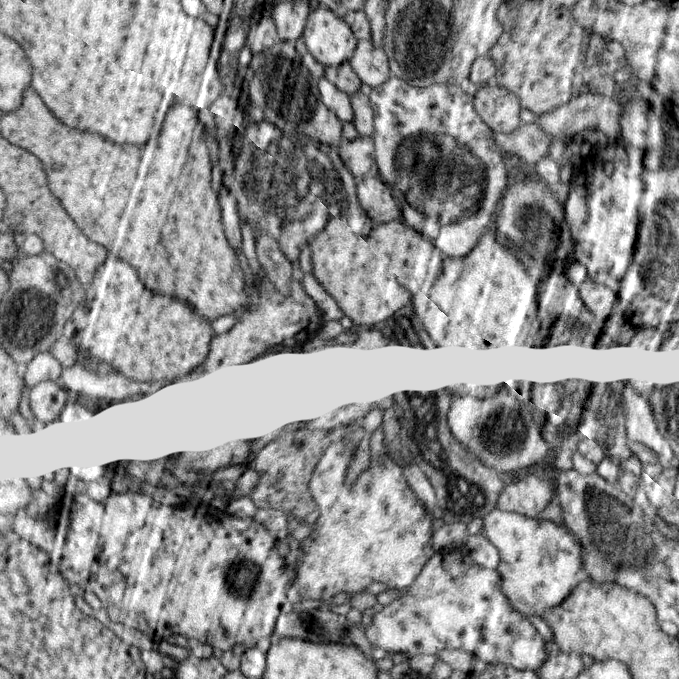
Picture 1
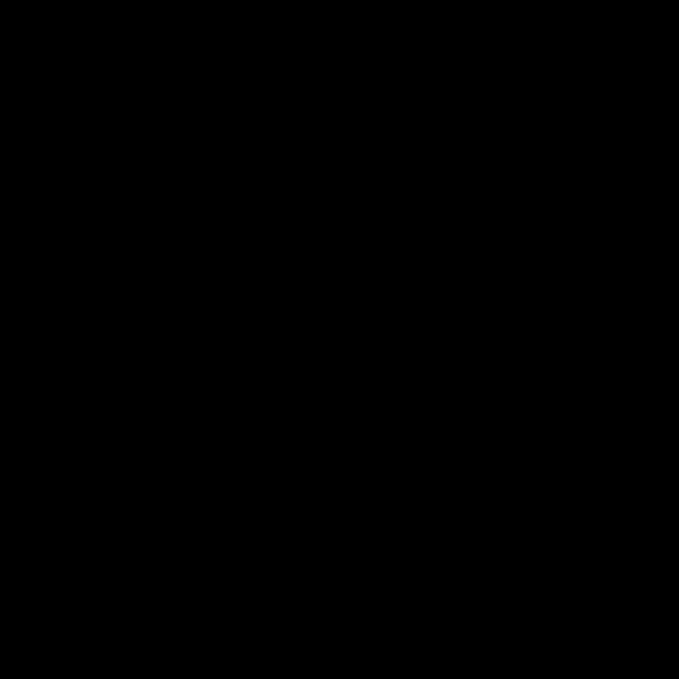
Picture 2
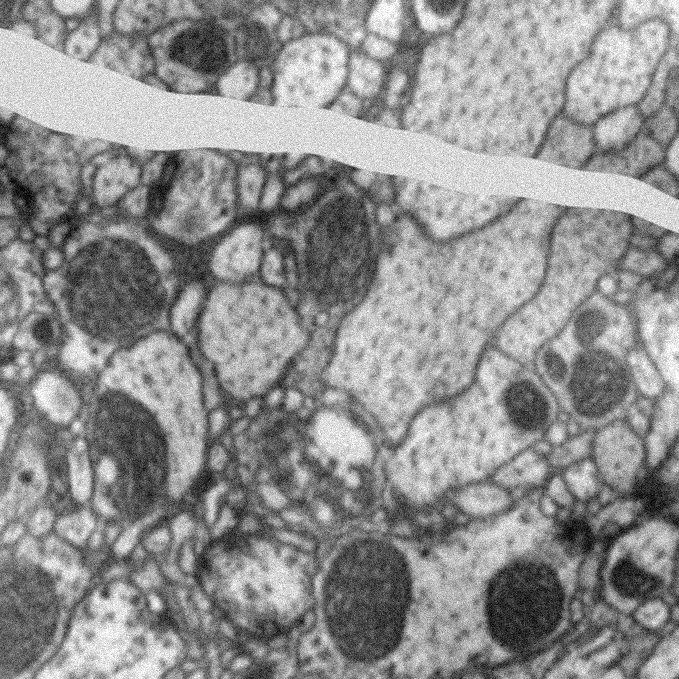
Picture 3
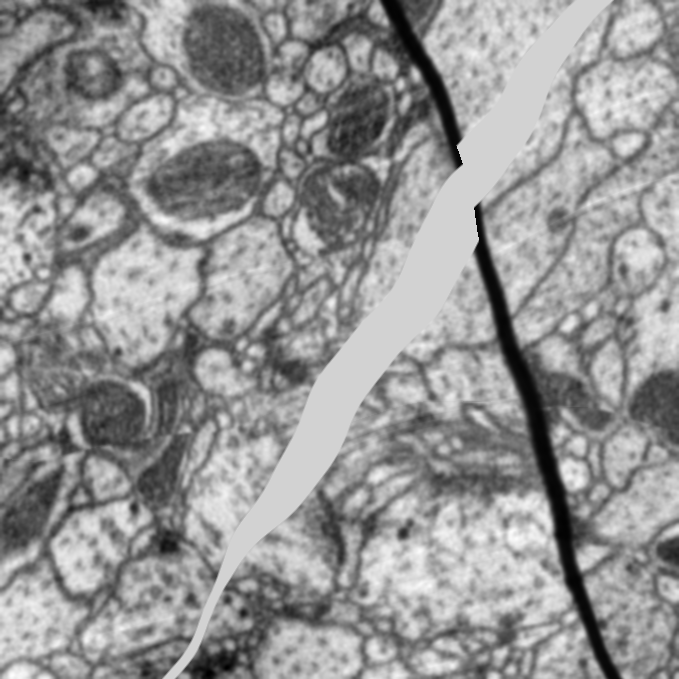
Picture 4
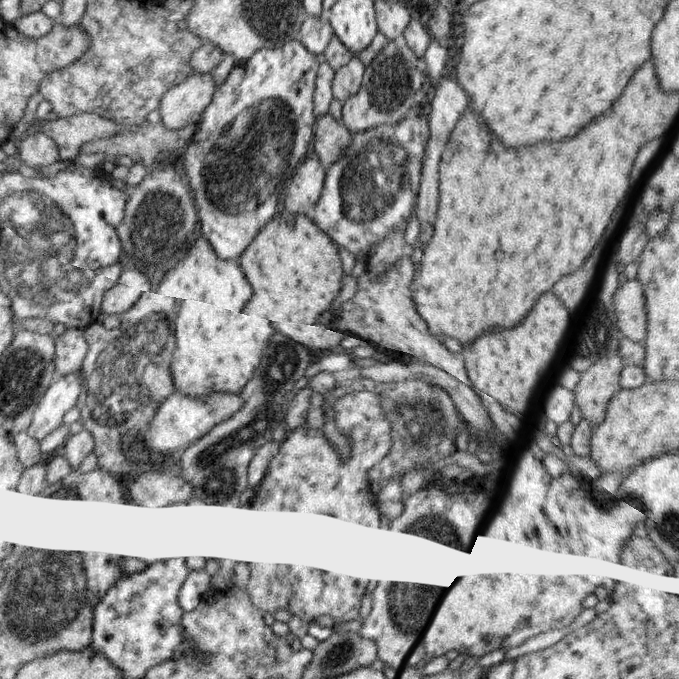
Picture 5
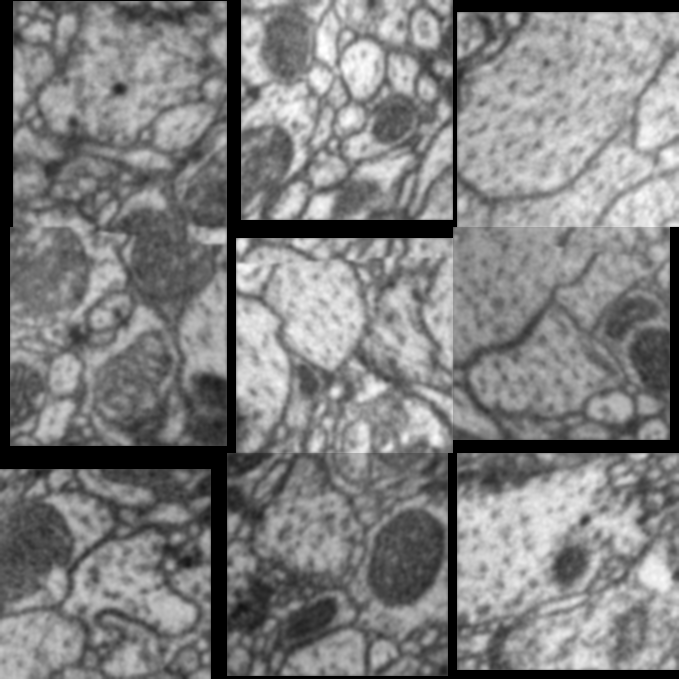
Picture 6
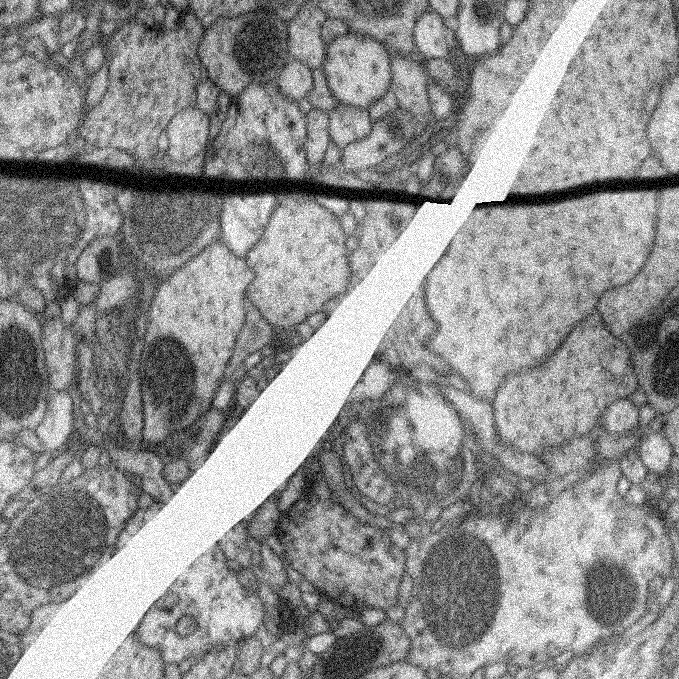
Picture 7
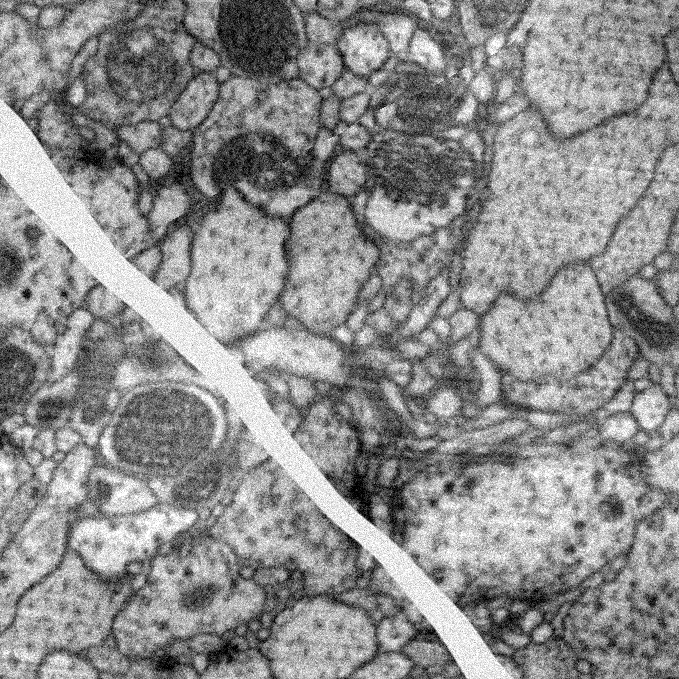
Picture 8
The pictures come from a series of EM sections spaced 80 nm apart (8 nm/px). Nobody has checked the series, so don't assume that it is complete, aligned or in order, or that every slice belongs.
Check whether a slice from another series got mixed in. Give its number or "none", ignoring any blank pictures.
none

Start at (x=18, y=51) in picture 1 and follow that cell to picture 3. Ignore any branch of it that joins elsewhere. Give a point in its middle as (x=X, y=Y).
(x=619, y=74)

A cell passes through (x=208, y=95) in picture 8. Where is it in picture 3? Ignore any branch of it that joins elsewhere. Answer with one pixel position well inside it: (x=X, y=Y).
(x=114, y=180)

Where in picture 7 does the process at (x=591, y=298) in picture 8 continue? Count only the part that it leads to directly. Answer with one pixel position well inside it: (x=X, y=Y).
(x=568, y=396)

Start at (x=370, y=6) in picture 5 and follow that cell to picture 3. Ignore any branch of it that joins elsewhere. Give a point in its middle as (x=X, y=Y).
(x=309, y=74)

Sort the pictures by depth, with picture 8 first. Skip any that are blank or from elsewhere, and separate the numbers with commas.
8, 4, 1, 5, 6, 7, 3

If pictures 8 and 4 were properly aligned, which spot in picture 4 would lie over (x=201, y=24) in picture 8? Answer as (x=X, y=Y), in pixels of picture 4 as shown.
(x=163, y=39)

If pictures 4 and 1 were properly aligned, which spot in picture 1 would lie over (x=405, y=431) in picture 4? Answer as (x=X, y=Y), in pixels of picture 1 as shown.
(x=262, y=465)

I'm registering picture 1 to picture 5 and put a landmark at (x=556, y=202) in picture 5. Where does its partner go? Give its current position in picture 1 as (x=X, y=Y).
(x=115, y=194)

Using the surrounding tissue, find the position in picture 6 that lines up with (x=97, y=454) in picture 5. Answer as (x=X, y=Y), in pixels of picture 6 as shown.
(x=77, y=476)

